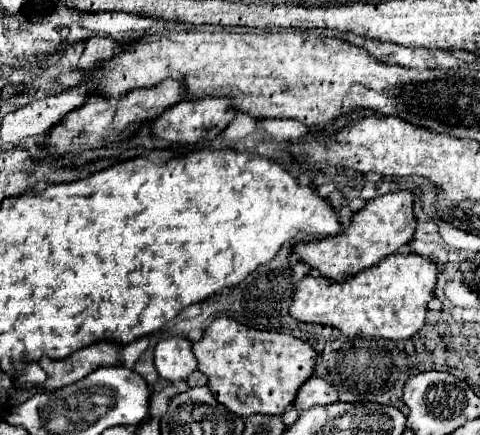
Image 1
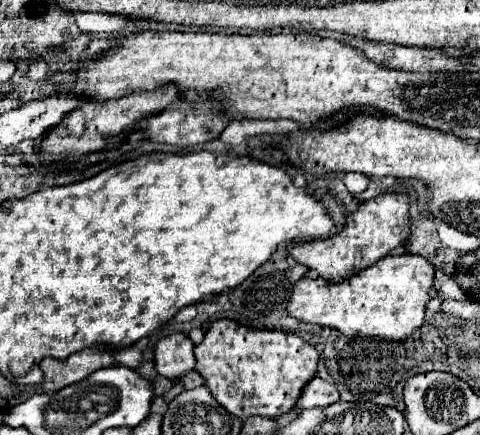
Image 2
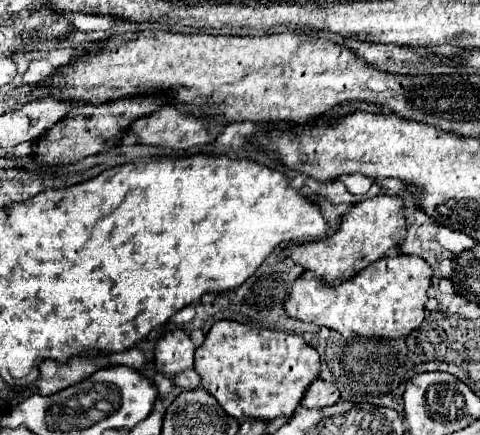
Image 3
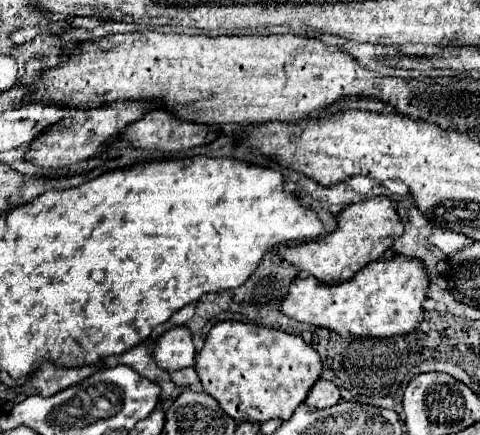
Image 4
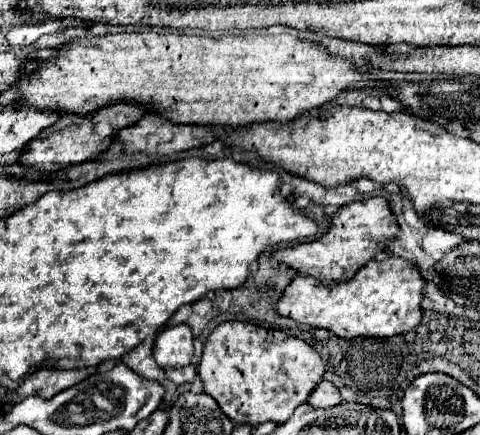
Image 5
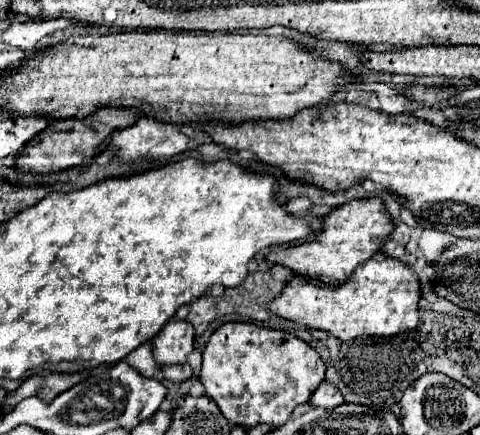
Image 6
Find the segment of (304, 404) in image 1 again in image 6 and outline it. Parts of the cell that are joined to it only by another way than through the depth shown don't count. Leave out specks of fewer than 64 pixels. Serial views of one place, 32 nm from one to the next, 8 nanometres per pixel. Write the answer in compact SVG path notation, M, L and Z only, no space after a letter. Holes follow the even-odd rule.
M322 382L320 388L312 394L310 398L312 406L320 406L320 408L336 408L340 404L344 404L344 398L340 394L340 390L328 382Z

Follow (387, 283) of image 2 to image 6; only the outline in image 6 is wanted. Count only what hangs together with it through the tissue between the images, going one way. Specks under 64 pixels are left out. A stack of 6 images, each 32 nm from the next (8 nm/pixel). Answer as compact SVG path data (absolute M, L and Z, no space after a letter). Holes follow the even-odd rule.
M368 260L340 286L316 286L302 276L294 276L284 290L268 304L268 312L280 318L304 324L314 330L326 330L340 340L358 336L394 336L418 326L418 276L398 260Z

